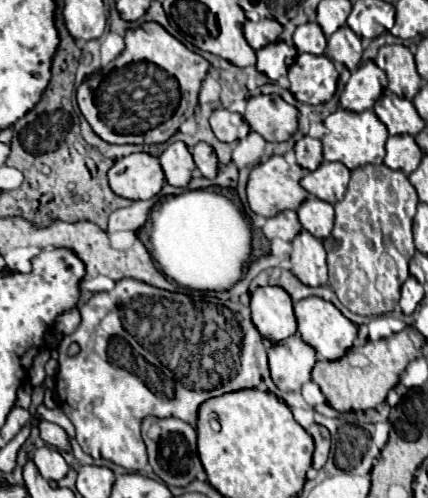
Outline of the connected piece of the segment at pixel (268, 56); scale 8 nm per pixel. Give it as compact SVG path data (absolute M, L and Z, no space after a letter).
M282 40L266 44L266 48L258 50L258 62L256 68L264 72L272 82L276 82L280 76L288 72L288 68L294 64L298 56L298 50Z

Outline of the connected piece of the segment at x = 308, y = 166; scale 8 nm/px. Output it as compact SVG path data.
M304 136L294 146L298 164L304 170L316 170L322 164L322 142L310 136Z

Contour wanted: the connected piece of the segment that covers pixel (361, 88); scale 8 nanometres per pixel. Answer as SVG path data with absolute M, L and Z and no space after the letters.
M368 60L350 76L344 92L340 94L340 106L352 112L370 110L384 94L386 84L386 74L372 60Z

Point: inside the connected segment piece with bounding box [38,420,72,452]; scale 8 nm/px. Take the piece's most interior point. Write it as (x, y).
(50, 433)

